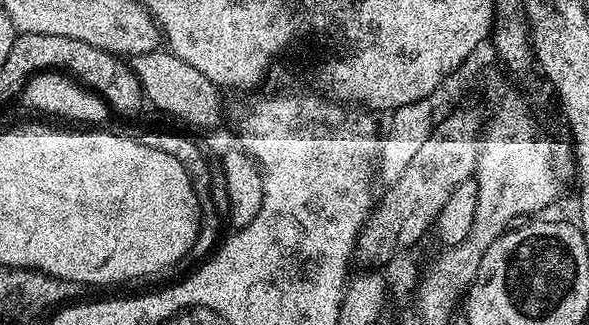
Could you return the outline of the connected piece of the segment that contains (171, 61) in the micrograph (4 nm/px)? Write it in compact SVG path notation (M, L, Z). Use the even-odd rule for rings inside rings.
M168 49L148 51L132 56L131 66L146 100L165 115L174 115L193 127L213 127L221 119L221 95L217 84L203 77L199 69L187 65ZM221 94L221 95L220 95Z

